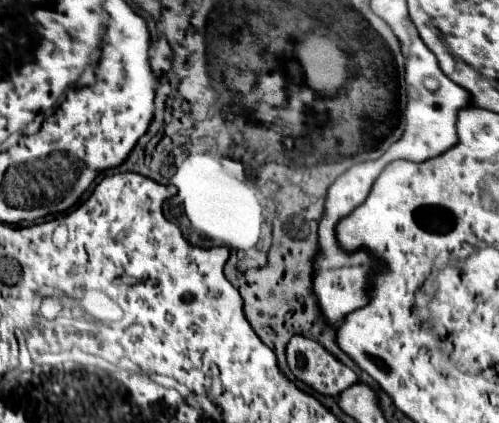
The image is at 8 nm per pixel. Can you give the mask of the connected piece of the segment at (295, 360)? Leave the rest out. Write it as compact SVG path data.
M301 334L293 336L289 346L287 346L287 364L289 364L289 370L293 372L293 376L303 382L305 386L313 388L315 392L319 394L325 394L325 396L337 396L341 394L345 388L349 388L351 384L357 382L357 374L347 368L343 362L339 362L329 350L325 350L319 342L311 340L311 338L305 338Z

